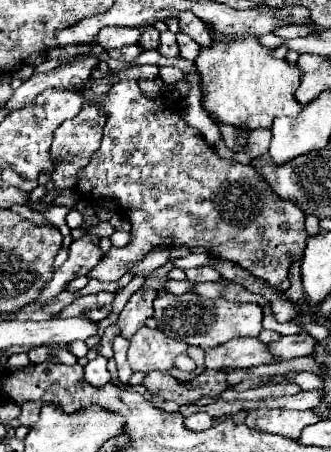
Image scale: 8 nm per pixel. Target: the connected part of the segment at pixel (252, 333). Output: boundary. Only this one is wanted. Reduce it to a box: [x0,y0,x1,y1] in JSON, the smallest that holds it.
[154,293,262,349]

